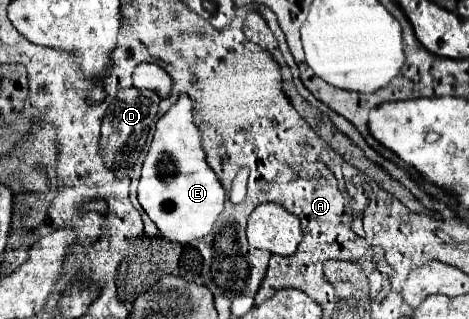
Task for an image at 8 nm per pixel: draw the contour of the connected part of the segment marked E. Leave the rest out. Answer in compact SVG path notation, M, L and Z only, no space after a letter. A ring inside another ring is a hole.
M181 95L179 101L157 121L149 153L143 161L139 203L149 219L157 225L163 239L187 245L211 233L223 211L225 199L227 191L219 183L219 177L213 173L213 169L207 165L191 99Z

